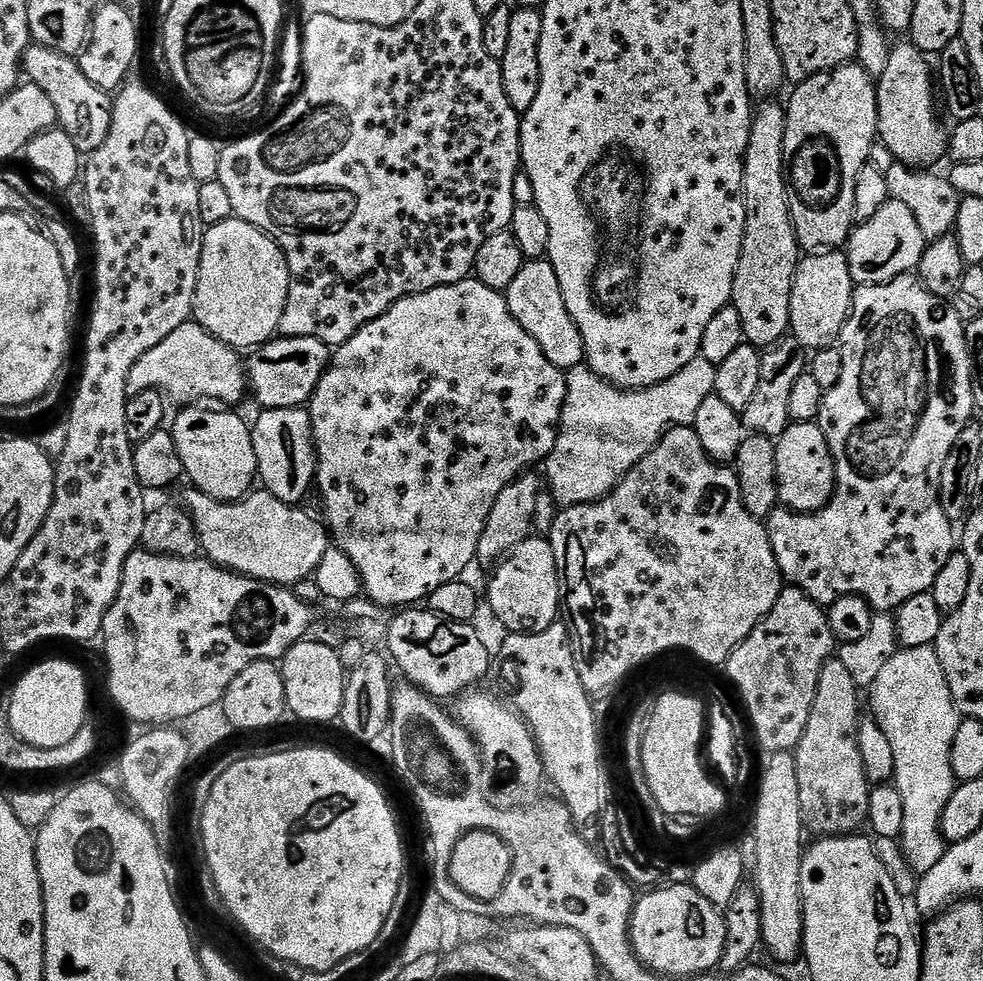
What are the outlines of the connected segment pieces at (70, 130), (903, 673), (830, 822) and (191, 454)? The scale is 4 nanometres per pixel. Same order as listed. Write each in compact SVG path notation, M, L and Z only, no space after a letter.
M33 43L24 51L22 72L31 84L43 90L50 102L54 102L59 127L63 128L66 134L70 134L70 142L78 146L81 154L98 150L98 146L106 142L106 134L110 134L113 97L98 90L98 86L94 86L94 82L90 82L90 78L82 74L79 59Z
M931 644L895 651L890 662L879 671L878 678L875 678L870 687L870 693L871 719L876 721L882 734L886 734L886 742L890 742L894 749L894 786L898 794L902 794L903 807L902 834L898 843L912 871L917 877L922 877L930 870L934 870L934 866L938 866L938 862L944 856L946 841L940 832L940 819L942 812L946 810L946 802L950 802L958 783L950 762L950 754L954 734L960 728L962 716L952 700L950 686L942 670L942 662L938 662L938 654Z
M838 658L824 663L818 678L809 720L794 749L798 770L798 798L805 829L816 838L851 836L868 822L870 785L858 750L858 730L862 723L860 704L856 701L858 687L854 678Z
M184 406L179 409L176 421L171 421L170 431L174 438L174 446L178 446L178 454L182 458L184 476L191 487L197 492L206 494L215 500L231 502L243 500L253 491L258 480L256 467L258 458L254 454L254 442L249 421L244 421L236 410L216 410L211 412L208 406Z

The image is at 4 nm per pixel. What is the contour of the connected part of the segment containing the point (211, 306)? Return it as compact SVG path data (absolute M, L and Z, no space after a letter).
M235 218L213 224L205 231L196 287L194 320L214 338L237 350L255 350L261 344L267 344L280 331L282 310L286 310L289 290L290 270L284 252L265 232Z

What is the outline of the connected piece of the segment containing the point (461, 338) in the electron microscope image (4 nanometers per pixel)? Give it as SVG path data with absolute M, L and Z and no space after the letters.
M469 278L457 284L438 286L434 290L415 292L413 296L402 298L398 302L394 302L394 306L390 306L390 310L386 310L378 318L374 318L374 322L362 326L358 330L358 334L354 334L354 338L350 338L344 344L339 345L331 357L328 368L322 374L322 378L318 382L318 386L314 390L310 401L312 440L316 444L315 487L318 489L318 492L320 488L320 500L324 503L323 523L326 525L335 547L342 549L347 554L348 561L356 567L356 573L360 576L360 587L363 595L380 607L389 610L404 610L409 606L416 606L421 602L427 601L428 596L434 594L434 590L438 590L438 586L446 586L446 582L454 582L461 579L465 575L464 571L470 566L473 567L476 551L478 550L478 538L482 534L482 530L486 530L486 518L490 514L490 510L494 510L494 502L498 502L498 494L502 494L502 490L506 490L506 486L510 486L510 482L514 482L529 470L535 469L532 468L535 464L536 467L543 465L544 461L547 460L554 450L554 442L560 433L562 406L565 402L566 382L564 381L564 372L550 363L546 358L546 354L542 354L542 346L538 346L538 342L534 342L534 338L530 338L530 334L526 334L526 330L522 330L522 326L518 326L514 314L510 314L507 295L490 290L490 286L486 286L475 278Z

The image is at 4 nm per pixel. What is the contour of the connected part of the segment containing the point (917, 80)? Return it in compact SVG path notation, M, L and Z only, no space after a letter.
M911 42L895 45L886 66L886 74L878 78L876 97L878 98L879 143L888 147L893 161L907 165L910 169L928 170L931 164L945 159L948 150L949 133L944 132L936 117L936 100L932 97L934 88L934 68L928 65L929 57L919 52Z

